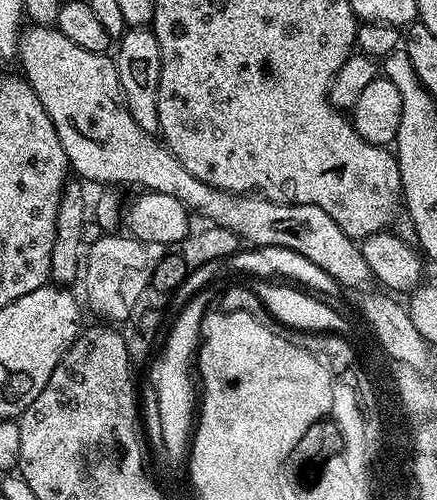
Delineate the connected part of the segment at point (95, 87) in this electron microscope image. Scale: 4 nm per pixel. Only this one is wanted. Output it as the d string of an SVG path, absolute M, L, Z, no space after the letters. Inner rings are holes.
M36 24L24 27L19 33L17 64L23 67L21 75L33 90L33 94L41 98L41 106L45 106L45 114L49 114L57 130L57 138L61 138L61 146L67 155L68 165L76 177L84 181L92 180L95 184L105 184L101 186L136 184L136 189L139 190L173 194L173 198L186 204L188 209L199 211L212 225L233 230L248 245L284 247L285 250L293 250L297 254L304 255L338 281L339 287L343 290L348 288L363 290L367 288L365 287L367 283L372 283L373 277L369 264L363 257L362 247L352 240L349 234L345 234L345 230L341 230L341 226L337 226L337 222L333 222L333 218L329 218L329 214L325 214L321 206L278 204L276 200L269 200L258 194L223 192L220 188L214 188L193 178L193 174L189 174L189 170L181 166L179 159L167 149L162 139L141 130L141 126L133 122L133 114L129 114L129 106L125 102L121 82L117 78L117 66L110 55L77 46L77 42L65 38L65 34L61 34L58 27L46 28Z

